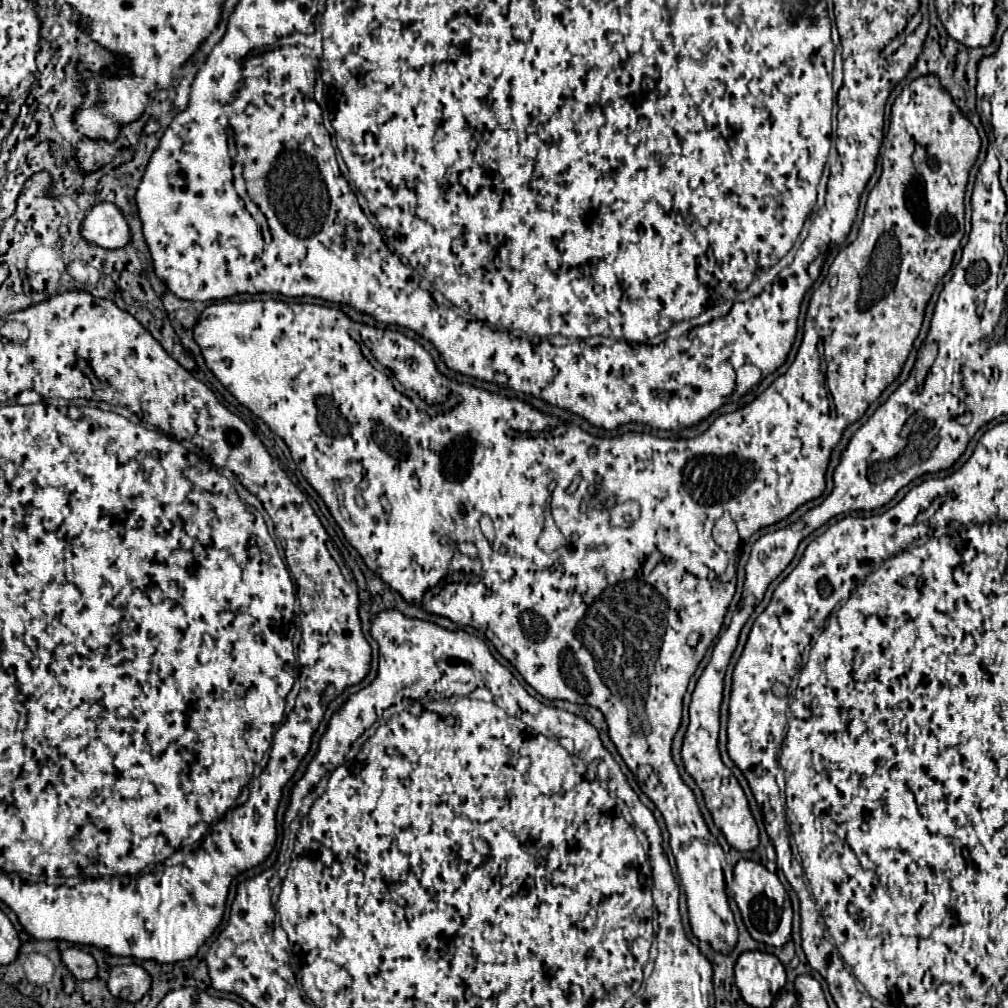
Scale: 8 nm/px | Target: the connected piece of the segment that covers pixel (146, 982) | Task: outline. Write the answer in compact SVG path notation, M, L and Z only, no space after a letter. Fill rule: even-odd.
M120 964L110 970L108 976L108 990L112 996L120 996L120 992L128 988L130 994L126 996L128 1002L138 1002L150 990L150 976L138 964Z

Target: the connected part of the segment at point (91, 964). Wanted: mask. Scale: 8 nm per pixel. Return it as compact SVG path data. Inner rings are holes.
M68 948L62 952L62 960L76 980L92 980L96 976L98 968L88 952L82 952L78 948Z

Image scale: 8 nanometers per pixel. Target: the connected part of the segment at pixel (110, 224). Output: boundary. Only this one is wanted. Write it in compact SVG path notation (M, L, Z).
M100 202L90 208L82 222L82 238L88 244L96 244L106 250L122 248L130 242L130 230L116 206L110 202Z

